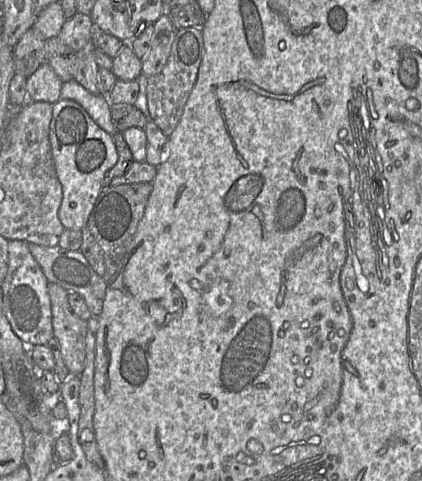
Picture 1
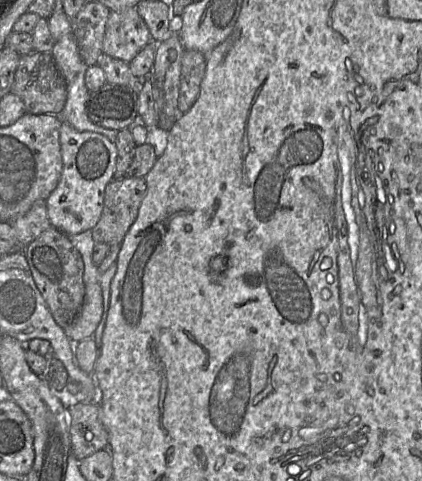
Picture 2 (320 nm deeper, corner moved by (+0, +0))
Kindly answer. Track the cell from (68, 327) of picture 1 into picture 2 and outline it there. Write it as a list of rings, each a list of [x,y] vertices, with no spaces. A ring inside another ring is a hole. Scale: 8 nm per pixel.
[[[51,226],[32,241],[24,253],[35,285],[53,318],[61,328],[67,328],[79,315],[85,298],[84,262],[80,252],[64,232]]]

